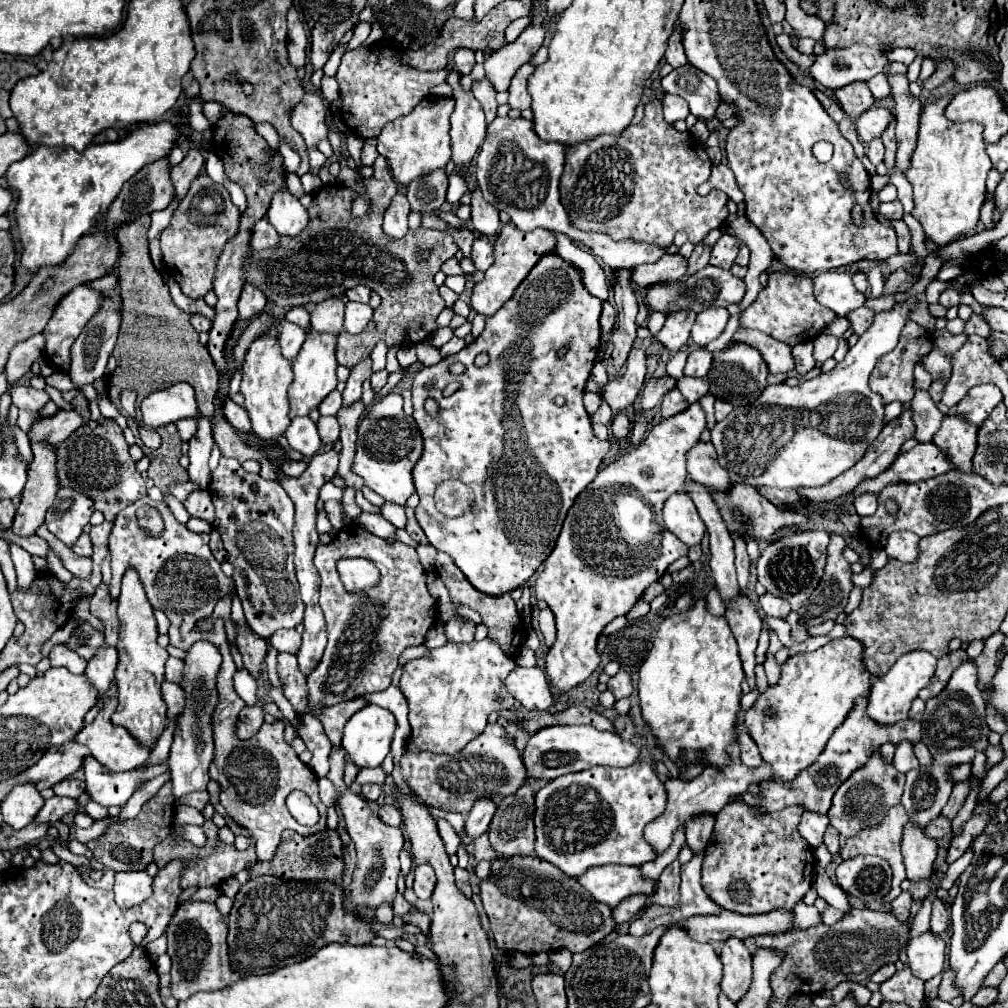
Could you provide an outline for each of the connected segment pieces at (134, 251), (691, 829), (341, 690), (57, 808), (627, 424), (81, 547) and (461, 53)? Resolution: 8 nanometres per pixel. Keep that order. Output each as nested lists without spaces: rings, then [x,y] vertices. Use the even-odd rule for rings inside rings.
[[[141,216],[141,220],[123,224],[117,228],[117,240],[121,248],[119,256],[119,290],[123,298],[123,322],[121,334],[117,338],[113,356],[117,360],[117,368],[109,378],[107,394],[113,404],[119,406],[119,392],[129,388],[139,400],[147,398],[153,390],[167,388],[169,382],[189,382],[195,388],[199,410],[203,410],[205,418],[215,416],[215,396],[217,396],[217,368],[207,352],[207,346],[199,342],[199,334],[189,322],[189,314],[179,310],[171,296],[169,288],[163,282],[161,274],[153,268],[147,250],[147,230],[151,218]]]
[[[699,814],[693,816],[687,824],[685,824],[685,832],[687,832],[687,844],[693,850],[693,854],[699,854],[705,850],[709,836],[713,832],[713,824],[715,824],[715,816],[711,814]]]
[[[349,524],[341,528],[329,544],[317,544],[313,562],[321,576],[319,604],[325,614],[329,642],[321,662],[307,676],[309,706],[325,708],[385,690],[391,684],[401,652],[413,644],[423,644],[427,630],[437,618],[437,602],[427,592],[425,570],[415,548],[401,542],[389,544],[383,538],[365,532],[365,528]],[[341,558],[371,560],[381,572],[379,584],[363,588],[357,594],[347,592],[337,572],[337,562]]]
[[[53,796],[49,800],[45,800],[45,806],[39,810],[39,814],[35,816],[33,824],[43,824],[43,822],[57,822],[61,820],[65,814],[75,812],[77,810],[77,802],[63,798],[63,796]]]
[[[619,412],[613,416],[614,421],[612,423],[612,436],[617,442],[620,442],[621,438],[624,440],[630,433],[631,421],[626,412]]]
[[[81,534],[79,540],[77,540],[77,544],[71,546],[71,550],[75,554],[79,554],[79,556],[91,556],[93,546],[91,546],[91,540],[89,540],[89,534]]]
[[[459,48],[459,50],[455,50],[455,58],[453,58],[453,62],[455,62],[455,70],[457,70],[461,76],[469,74],[469,72],[473,70],[473,66],[475,66],[473,50],[467,50],[467,48]]]

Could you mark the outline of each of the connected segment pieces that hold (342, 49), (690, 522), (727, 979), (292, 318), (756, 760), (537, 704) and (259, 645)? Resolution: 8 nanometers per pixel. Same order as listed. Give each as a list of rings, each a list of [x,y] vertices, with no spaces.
[[[347,44],[339,46],[337,49],[332,52],[329,60],[326,62],[323,67],[323,73],[325,76],[334,77],[337,73],[338,67],[341,63],[342,56],[346,52]]]
[[[683,492],[669,496],[663,508],[663,520],[665,528],[673,532],[677,538],[681,538],[683,544],[695,546],[703,540],[705,524],[701,524],[695,504]]]
[[[729,938],[723,944],[721,952],[721,962],[723,962],[723,980],[721,980],[721,990],[727,994],[731,1002],[739,1002],[753,978],[753,968],[751,968],[751,954],[745,948],[745,944],[737,938]]]
[[[295,306],[295,308],[291,308],[285,316],[283,316],[287,322],[291,322],[291,324],[297,324],[297,326],[301,326],[301,328],[309,328],[309,312],[303,308],[303,306]]]
[[[741,732],[737,742],[739,742],[739,748],[741,748],[741,762],[747,768],[759,768],[763,764],[763,760],[761,760],[761,754],[757,752],[757,746],[753,744],[753,738],[747,732]]]
[[[515,668],[505,678],[507,692],[527,710],[547,710],[553,702],[553,690],[541,668]]]
[[[237,624],[237,648],[243,656],[245,668],[259,678],[259,672],[265,664],[265,652],[267,652],[267,640],[257,636],[249,624]]]

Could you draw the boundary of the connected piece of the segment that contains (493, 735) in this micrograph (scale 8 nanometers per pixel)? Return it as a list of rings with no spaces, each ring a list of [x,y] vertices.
[[[493,722],[487,724],[487,728],[455,756],[433,752],[405,752],[399,760],[401,776],[425,804],[443,810],[467,814],[479,796],[495,796],[499,802],[505,798],[499,792],[515,792],[527,776],[517,748],[505,740],[505,734],[505,728]]]

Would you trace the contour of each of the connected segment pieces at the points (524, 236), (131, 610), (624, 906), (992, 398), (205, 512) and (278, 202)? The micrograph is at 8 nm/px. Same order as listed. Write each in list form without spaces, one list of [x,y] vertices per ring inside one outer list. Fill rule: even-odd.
[[[505,224],[495,242],[495,264],[485,272],[483,282],[477,282],[473,288],[473,296],[471,296],[473,310],[485,316],[493,316],[515,294],[517,286],[525,280],[525,276],[541,260],[541,256],[555,252],[555,244],[557,240],[553,232],[545,232],[545,230],[521,232],[519,228]]]
[[[127,570],[122,578],[119,595],[119,640],[117,652],[119,662],[115,668],[115,682],[119,688],[119,706],[111,716],[113,724],[127,728],[141,744],[151,746],[161,736],[161,728],[165,728],[167,720],[167,704],[161,696],[161,684],[165,680],[165,662],[169,658],[167,650],[157,643],[157,622],[154,609],[151,608],[139,576],[135,570]]]
[[[631,896],[631,898],[625,898],[619,906],[613,908],[613,920],[617,924],[621,922],[629,922],[633,920],[647,904],[647,898],[645,896]]]
[[[981,384],[973,386],[967,396],[955,406],[957,414],[963,414],[973,424],[983,424],[991,410],[1003,400],[1001,390],[995,384]]]
[[[207,490],[191,492],[187,496],[187,500],[183,502],[183,506],[187,508],[187,512],[191,516],[197,516],[197,518],[203,518],[207,522],[213,522],[213,502],[211,502],[211,496],[209,496]]]
[[[281,188],[271,198],[267,220],[281,236],[297,236],[307,226],[309,214],[301,206],[301,202],[293,194],[289,194],[287,188]]]

